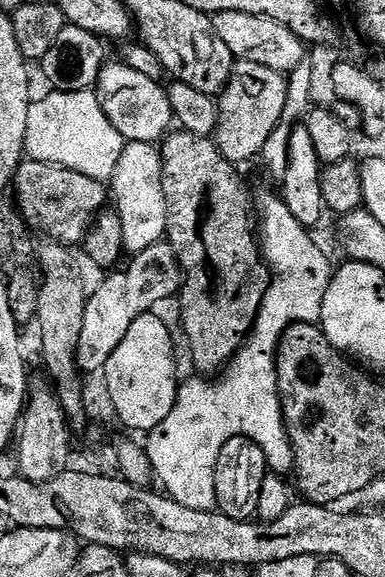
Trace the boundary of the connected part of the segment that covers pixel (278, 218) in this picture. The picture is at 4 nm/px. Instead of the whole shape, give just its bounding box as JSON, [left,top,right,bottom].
[144,193,332,510]

